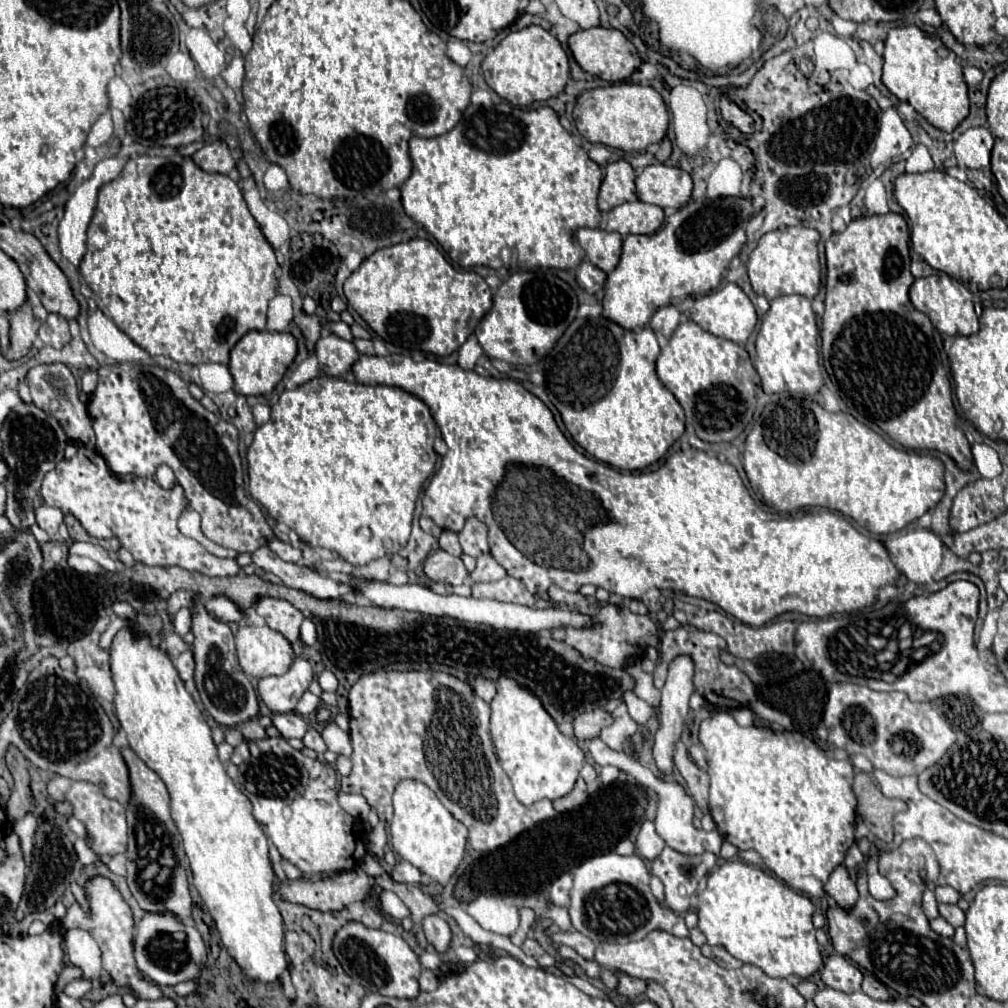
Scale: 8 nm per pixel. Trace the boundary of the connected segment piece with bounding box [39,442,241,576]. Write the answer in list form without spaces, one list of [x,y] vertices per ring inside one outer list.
[[[79,442],[67,444],[63,462],[47,472],[39,494],[47,506],[55,506],[65,514],[71,512],[83,524],[89,536],[119,538],[119,542],[131,550],[133,558],[147,566],[181,566],[207,576],[235,576],[241,570],[235,560],[217,558],[209,554],[197,540],[179,532],[177,518],[187,504],[181,486],[163,490],[151,478],[133,478],[127,482],[109,470],[103,456]]]

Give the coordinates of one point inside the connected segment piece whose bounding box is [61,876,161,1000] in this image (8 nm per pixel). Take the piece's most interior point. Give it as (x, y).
(110, 921)

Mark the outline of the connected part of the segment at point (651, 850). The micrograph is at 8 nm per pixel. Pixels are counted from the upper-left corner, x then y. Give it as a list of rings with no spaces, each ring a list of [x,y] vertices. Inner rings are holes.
[[[653,820],[643,822],[643,826],[637,834],[635,846],[637,846],[637,852],[647,860],[653,860],[661,854],[661,850],[665,848],[665,840],[655,832],[655,822]]]

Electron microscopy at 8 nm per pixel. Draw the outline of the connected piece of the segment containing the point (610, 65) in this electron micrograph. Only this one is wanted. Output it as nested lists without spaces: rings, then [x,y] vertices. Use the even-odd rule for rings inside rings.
[[[603,26],[579,30],[569,36],[569,50],[575,58],[575,62],[589,74],[607,80],[607,82],[617,82],[617,80],[627,80],[637,66],[641,64],[641,58],[637,54],[637,48],[619,32]]]

